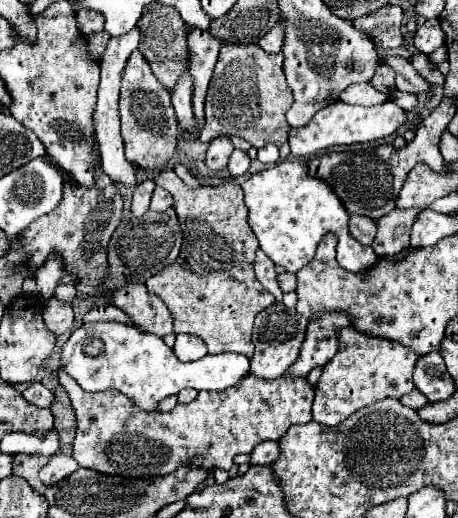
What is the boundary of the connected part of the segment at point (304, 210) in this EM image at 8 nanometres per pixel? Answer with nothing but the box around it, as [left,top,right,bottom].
[241,163,377,273]

